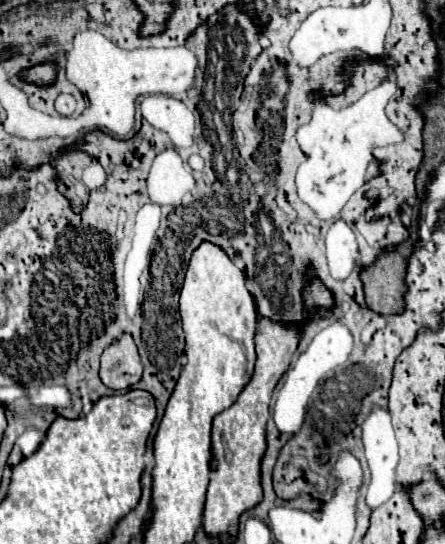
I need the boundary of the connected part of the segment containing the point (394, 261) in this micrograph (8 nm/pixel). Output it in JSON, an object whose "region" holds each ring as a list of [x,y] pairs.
{"region":[[[408,238],[396,248],[382,252],[376,264],[370,264],[360,272],[368,308],[378,314],[394,314],[402,310],[402,294],[406,290],[404,270],[410,252],[412,240]]]}

